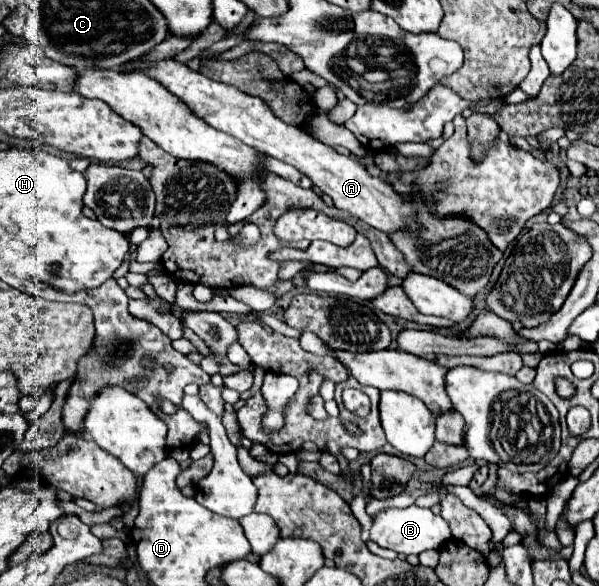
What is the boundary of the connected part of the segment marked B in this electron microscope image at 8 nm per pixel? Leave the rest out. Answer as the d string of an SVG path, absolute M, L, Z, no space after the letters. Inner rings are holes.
M409 506L405 510L383 510L373 518L371 526L371 540L377 540L379 546L391 548L401 554L421 554L423 550L431 548L441 548L445 542L449 542L451 528L445 518L439 514L433 514L429 508L419 508L419 506Z

